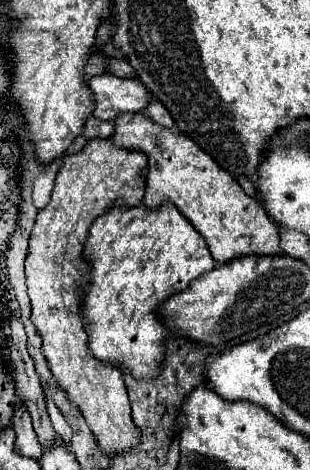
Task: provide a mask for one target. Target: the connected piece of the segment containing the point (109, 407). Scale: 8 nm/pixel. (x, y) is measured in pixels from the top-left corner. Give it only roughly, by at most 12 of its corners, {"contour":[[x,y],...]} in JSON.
{"contour":[[145,154],[63,156],[25,260],[31,322],[103,454],[141,442],[123,374],[87,350],[83,244],[141,204]]}

